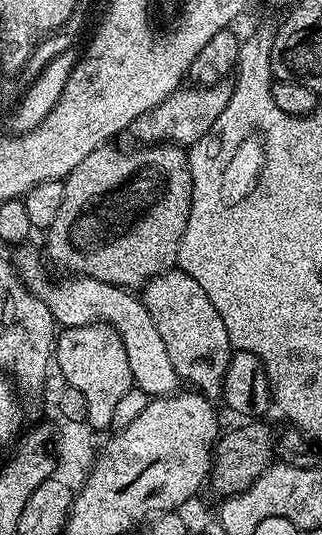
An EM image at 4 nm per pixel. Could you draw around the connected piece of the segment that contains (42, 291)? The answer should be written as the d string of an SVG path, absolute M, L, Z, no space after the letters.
M31 251L25 252L19 263L17 261L17 271L34 295L49 305L60 328L80 327L90 323L109 324L125 345L125 357L129 357L134 386L143 390L147 396L173 395L180 390L181 380L177 369L173 369L173 361L169 361L165 341L161 341L161 333L157 333L157 325L153 325L153 317L149 317L149 309L145 309L138 294L126 287L114 287L112 283L82 277L63 277L67 279L51 284L38 257Z

